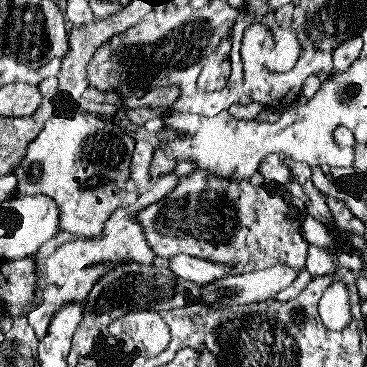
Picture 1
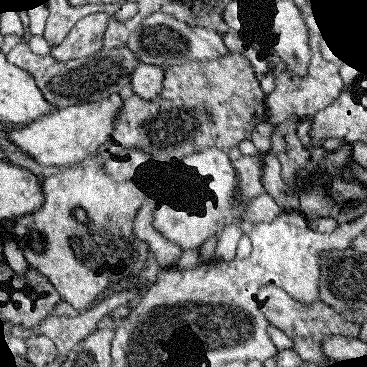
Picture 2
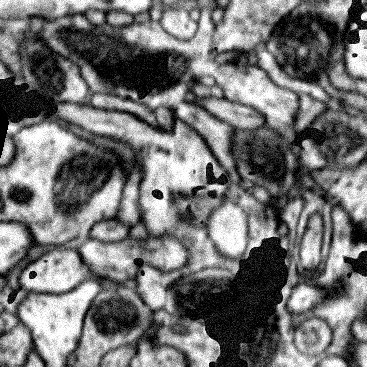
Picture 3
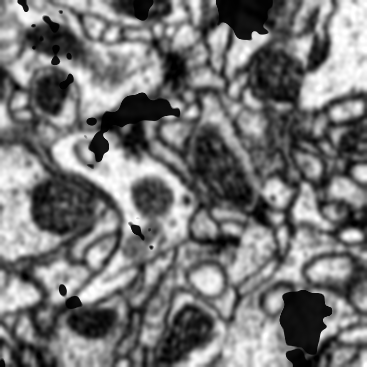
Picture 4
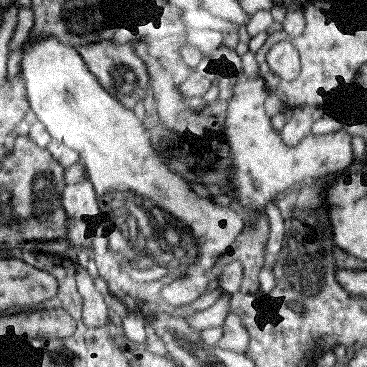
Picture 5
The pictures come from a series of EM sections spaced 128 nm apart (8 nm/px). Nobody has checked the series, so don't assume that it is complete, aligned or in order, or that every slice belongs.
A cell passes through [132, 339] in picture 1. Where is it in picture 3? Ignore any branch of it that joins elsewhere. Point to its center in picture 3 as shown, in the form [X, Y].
[120, 360]

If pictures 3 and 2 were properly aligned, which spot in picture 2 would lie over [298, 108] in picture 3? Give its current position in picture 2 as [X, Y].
[302, 215]

